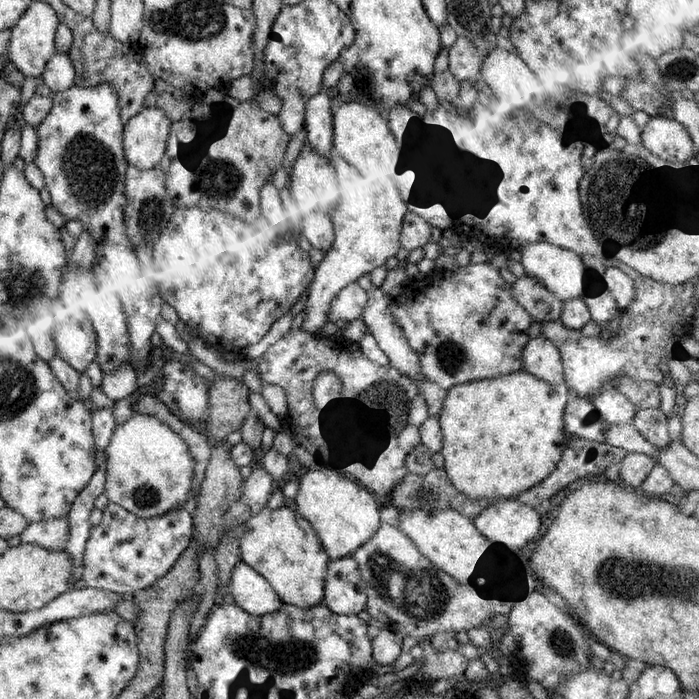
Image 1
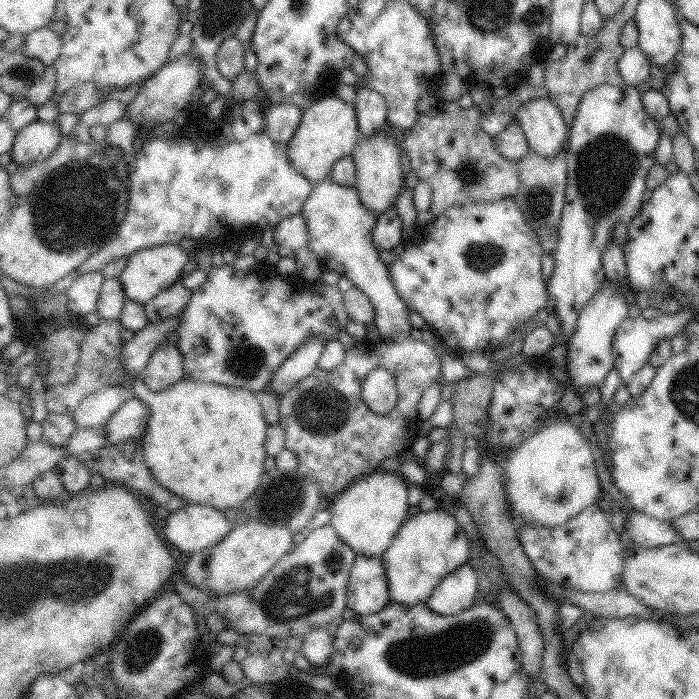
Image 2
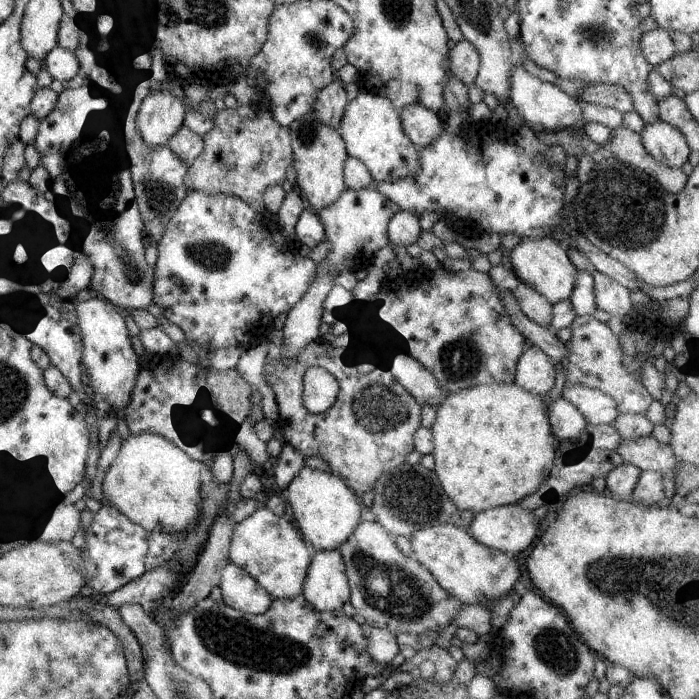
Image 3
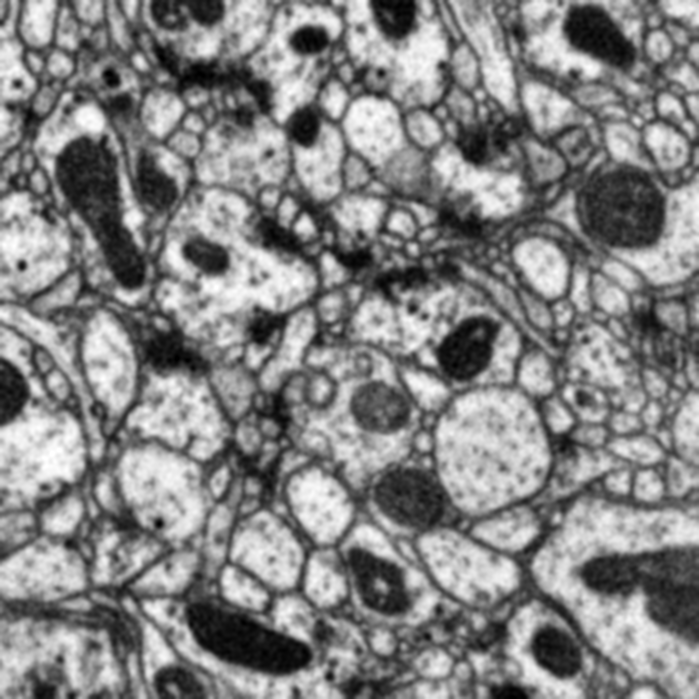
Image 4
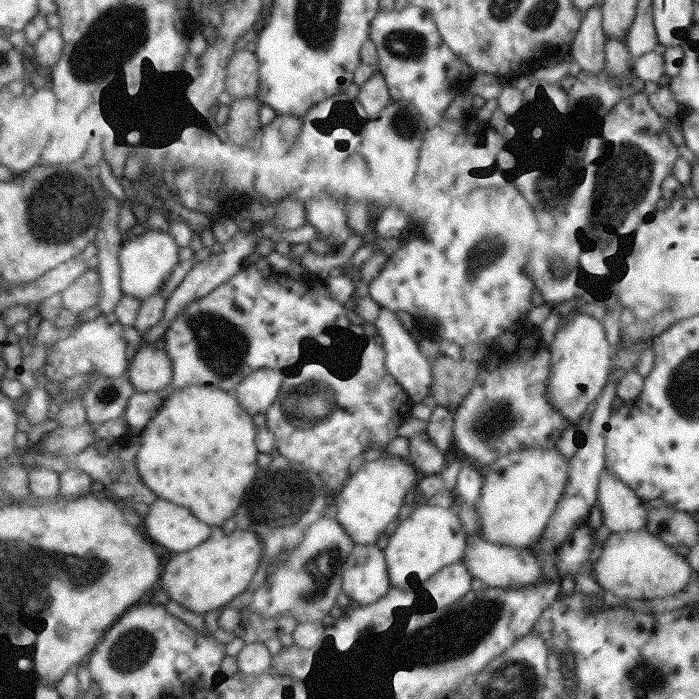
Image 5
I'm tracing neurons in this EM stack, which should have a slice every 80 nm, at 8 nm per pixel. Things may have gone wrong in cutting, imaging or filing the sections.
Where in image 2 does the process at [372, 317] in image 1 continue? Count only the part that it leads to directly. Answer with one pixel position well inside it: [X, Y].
[304, 359]

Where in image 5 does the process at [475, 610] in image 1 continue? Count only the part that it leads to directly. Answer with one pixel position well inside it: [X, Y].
[306, 587]

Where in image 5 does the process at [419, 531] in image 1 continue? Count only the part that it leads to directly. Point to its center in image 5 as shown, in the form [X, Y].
[209, 577]

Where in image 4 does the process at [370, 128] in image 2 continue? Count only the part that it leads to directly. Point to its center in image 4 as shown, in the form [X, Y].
[333, 98]

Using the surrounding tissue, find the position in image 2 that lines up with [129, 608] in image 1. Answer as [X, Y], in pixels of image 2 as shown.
[576, 612]

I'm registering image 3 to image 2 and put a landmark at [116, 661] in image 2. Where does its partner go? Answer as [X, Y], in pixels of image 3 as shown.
[582, 661]

